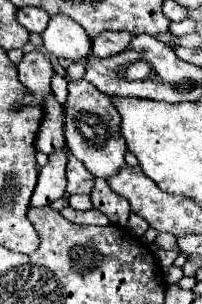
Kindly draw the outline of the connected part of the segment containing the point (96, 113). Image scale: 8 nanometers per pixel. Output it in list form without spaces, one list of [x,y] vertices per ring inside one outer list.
[[[88,81],[68,83],[68,105],[66,105],[66,145],[74,153],[76,159],[80,159],[86,169],[102,179],[114,177],[122,165],[126,165],[124,155],[128,151],[126,141],[120,133],[120,115],[112,107],[112,101],[108,95],[98,93],[94,85]]]

